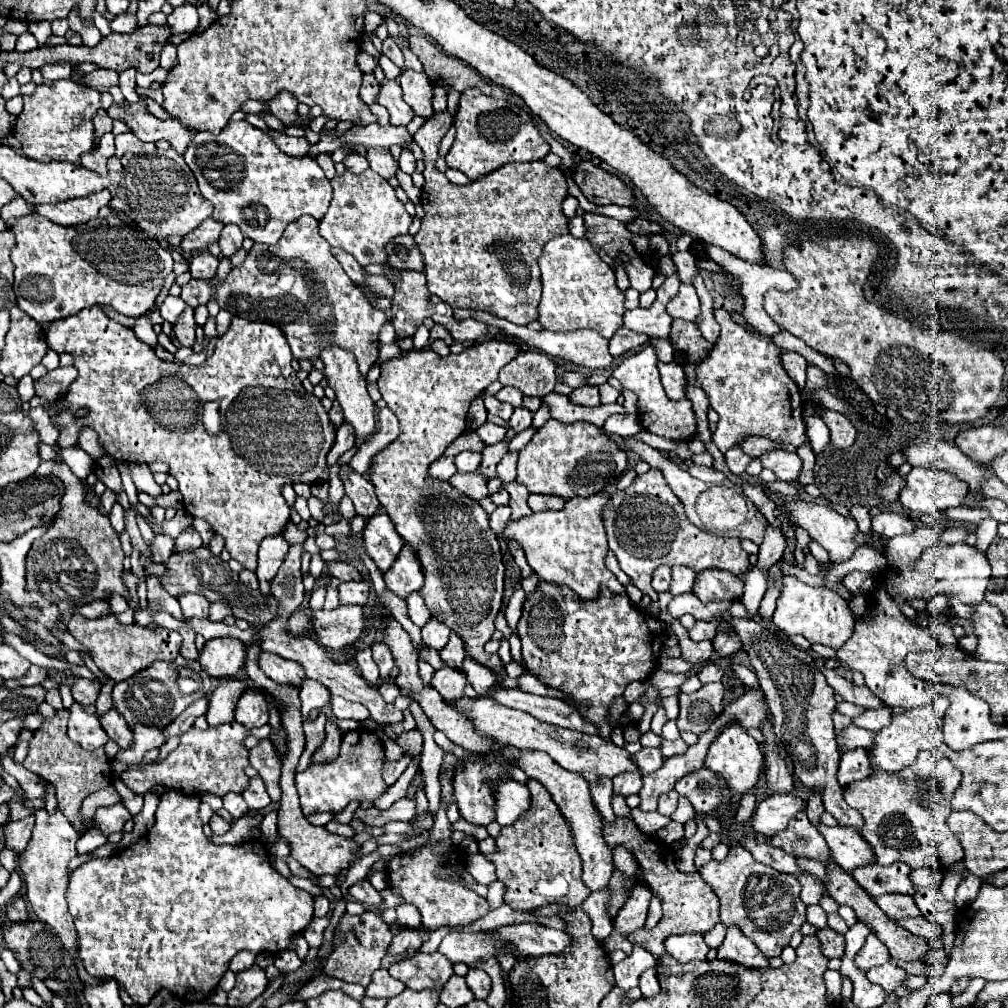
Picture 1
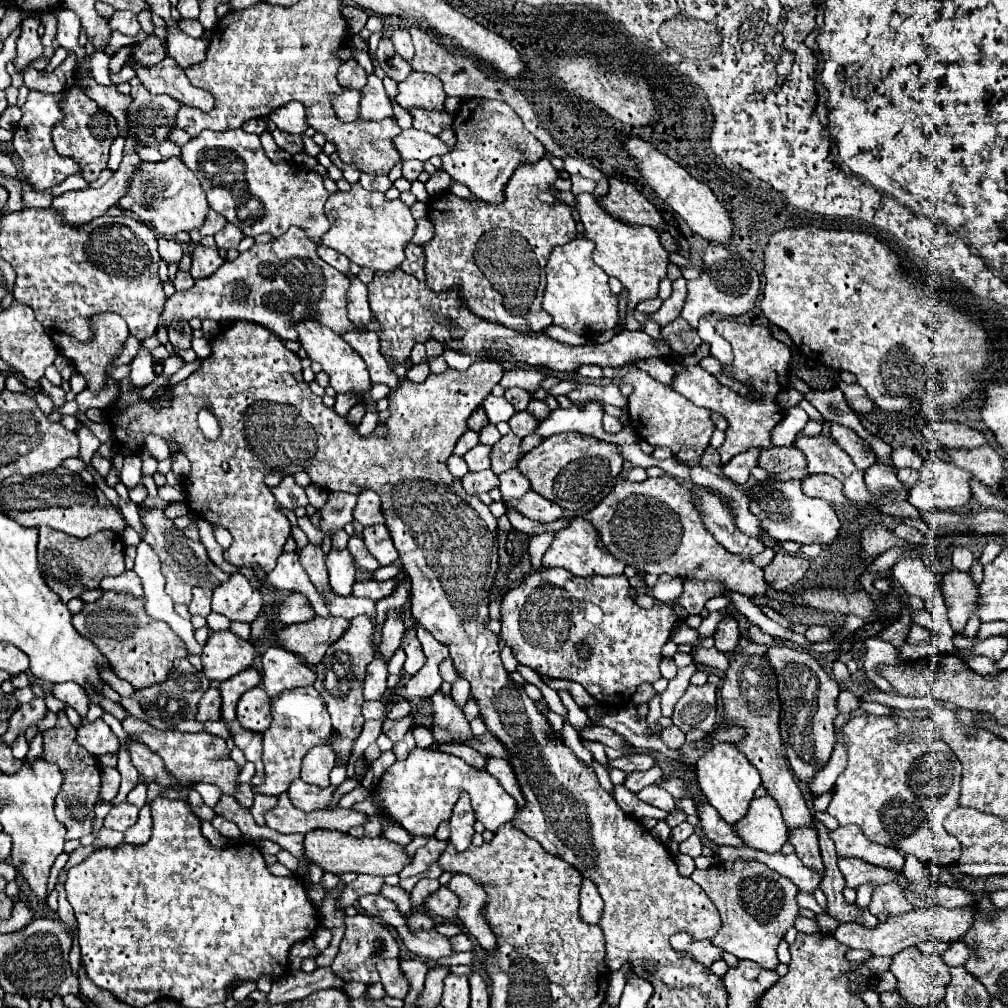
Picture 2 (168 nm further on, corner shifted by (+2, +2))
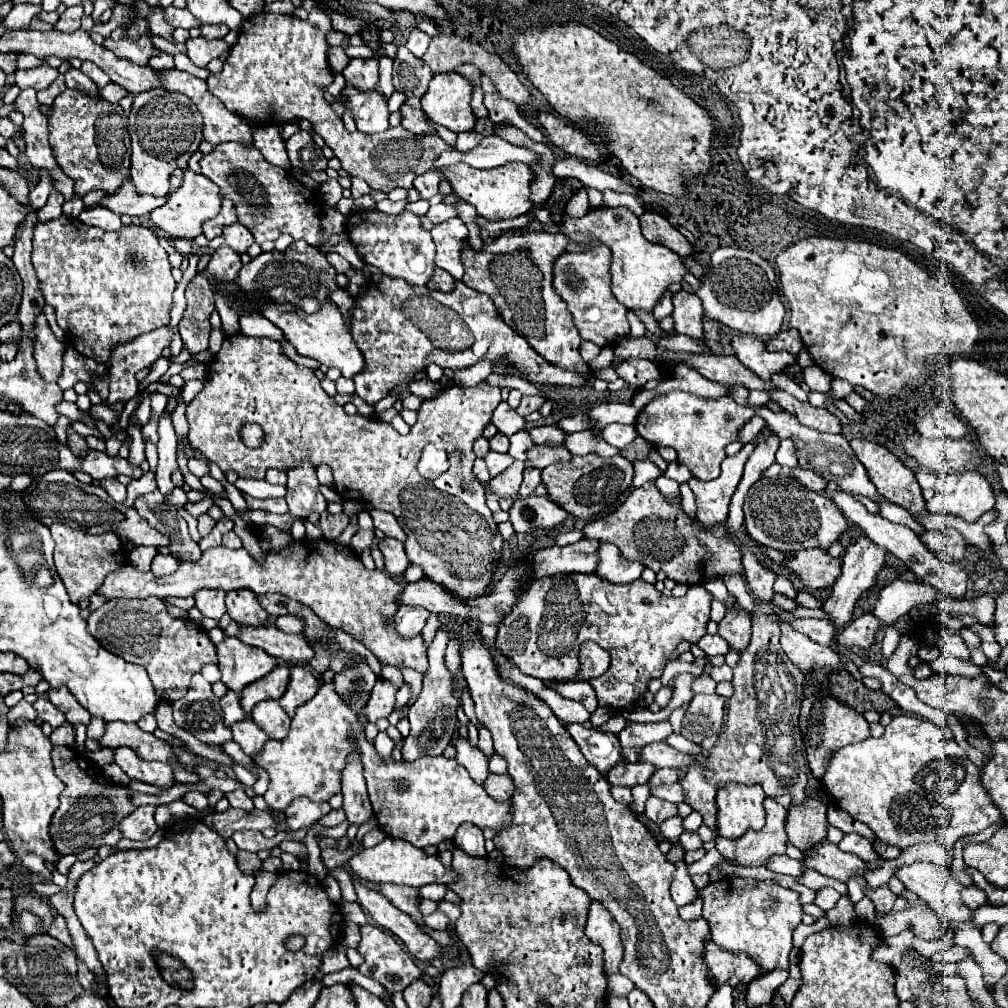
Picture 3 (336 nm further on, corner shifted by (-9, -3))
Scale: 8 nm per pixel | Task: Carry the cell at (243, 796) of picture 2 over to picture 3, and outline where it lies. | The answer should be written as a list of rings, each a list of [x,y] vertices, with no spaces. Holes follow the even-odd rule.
[[[236,789],[236,791],[232,791],[232,793],[226,793],[226,799],[230,801],[230,807],[242,809],[242,811],[250,811],[250,809],[254,809],[252,799],[250,799],[242,789]]]

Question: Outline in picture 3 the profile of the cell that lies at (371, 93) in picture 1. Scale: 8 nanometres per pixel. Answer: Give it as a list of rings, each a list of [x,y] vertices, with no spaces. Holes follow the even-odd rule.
[[[352,59],[342,75],[346,83],[352,83],[358,91],[372,91],[378,85],[378,59]]]

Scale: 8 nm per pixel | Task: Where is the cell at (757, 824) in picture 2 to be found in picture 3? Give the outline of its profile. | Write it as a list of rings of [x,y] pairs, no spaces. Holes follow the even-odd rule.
[[[772,797],[764,801],[766,809],[766,825],[762,831],[750,829],[742,837],[730,841],[724,837],[716,837],[718,851],[726,857],[736,861],[738,865],[766,865],[772,855],[780,855],[786,851],[786,815],[788,809],[778,805]]]

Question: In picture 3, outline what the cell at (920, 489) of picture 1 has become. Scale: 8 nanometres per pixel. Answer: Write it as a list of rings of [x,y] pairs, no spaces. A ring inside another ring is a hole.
[[[978,471],[942,475],[934,491],[934,497],[926,501],[926,509],[934,513],[948,513],[966,521],[976,521],[982,513],[994,507],[992,487]]]

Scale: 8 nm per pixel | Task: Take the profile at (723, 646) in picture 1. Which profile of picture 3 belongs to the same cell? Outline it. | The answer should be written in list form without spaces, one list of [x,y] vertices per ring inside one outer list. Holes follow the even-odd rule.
[[[732,605],[726,617],[718,623],[718,635],[728,643],[730,649],[744,651],[750,643],[750,613],[738,605]]]

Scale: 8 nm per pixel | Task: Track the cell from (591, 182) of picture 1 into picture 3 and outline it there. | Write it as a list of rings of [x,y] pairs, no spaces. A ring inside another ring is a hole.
[[[646,209],[642,215],[640,215],[640,227],[642,227],[642,235],[648,239],[648,241],[654,241],[654,243],[662,243],[666,247],[670,247],[672,251],[676,251],[678,255],[686,257],[686,255],[692,255],[692,247],[690,243],[686,241],[686,237],[668,223],[666,217],[662,217],[660,213],[652,211],[652,209]]]

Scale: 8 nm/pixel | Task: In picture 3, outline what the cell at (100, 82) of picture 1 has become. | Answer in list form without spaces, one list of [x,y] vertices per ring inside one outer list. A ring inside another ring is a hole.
[[[160,53],[150,57],[150,67],[152,69],[172,69],[174,67],[174,59],[168,53]]]

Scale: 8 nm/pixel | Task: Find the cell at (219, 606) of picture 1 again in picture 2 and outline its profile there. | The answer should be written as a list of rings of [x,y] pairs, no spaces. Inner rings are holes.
[[[243,574],[229,576],[229,580],[213,590],[213,612],[237,622],[253,622],[263,608],[261,592],[249,584]]]

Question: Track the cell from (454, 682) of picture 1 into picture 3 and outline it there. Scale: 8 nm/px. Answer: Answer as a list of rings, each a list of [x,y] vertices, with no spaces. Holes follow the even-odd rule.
[[[466,737],[456,739],[454,747],[456,747],[456,761],[458,761],[462,767],[468,769],[470,777],[472,777],[476,783],[482,785],[484,779],[486,779],[488,773],[490,773],[490,771],[488,771],[488,763],[486,763],[486,755],[484,755],[478,747],[470,745],[470,741],[468,741]]]

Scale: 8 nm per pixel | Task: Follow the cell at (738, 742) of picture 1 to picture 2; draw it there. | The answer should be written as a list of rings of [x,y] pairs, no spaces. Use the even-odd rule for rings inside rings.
[[[717,744],[715,748],[711,748],[711,752],[701,756],[697,760],[697,780],[709,804],[731,826],[739,822],[743,814],[747,814],[749,802],[753,800],[755,790],[761,786],[759,772],[747,762],[747,758],[735,748],[735,744]]]

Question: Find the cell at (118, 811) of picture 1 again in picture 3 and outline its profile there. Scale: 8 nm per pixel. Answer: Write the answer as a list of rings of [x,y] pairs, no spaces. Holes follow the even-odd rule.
[[[142,805],[142,807],[134,809],[130,815],[126,815],[120,821],[122,835],[128,839],[136,839],[136,841],[150,839],[154,835],[154,831],[158,829],[152,813],[154,813],[152,805]]]

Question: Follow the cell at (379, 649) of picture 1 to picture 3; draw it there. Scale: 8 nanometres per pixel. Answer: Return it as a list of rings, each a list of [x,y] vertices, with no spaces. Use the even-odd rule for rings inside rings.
[[[400,605],[396,615],[394,615],[394,629],[398,631],[400,637],[418,637],[422,627],[426,625],[430,613],[422,607],[406,607],[406,605]]]

